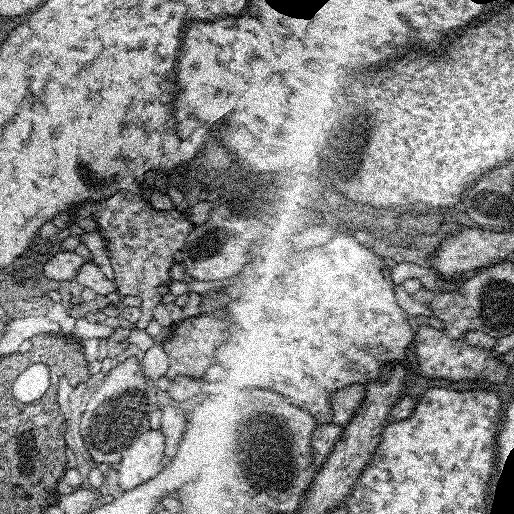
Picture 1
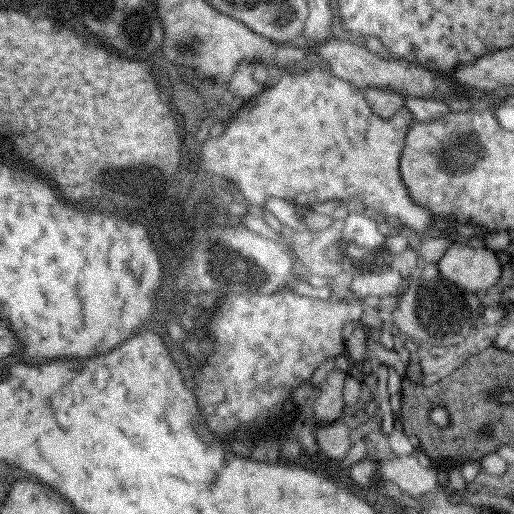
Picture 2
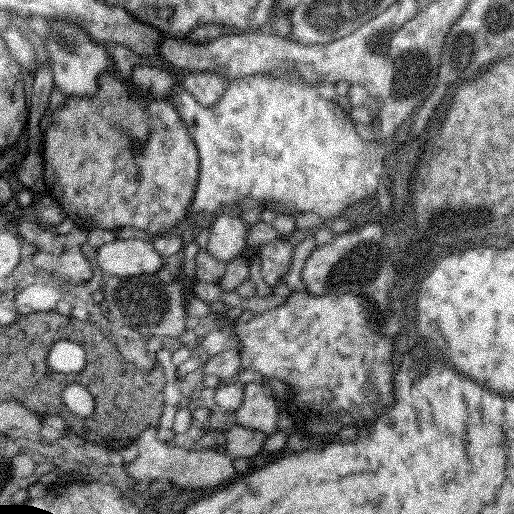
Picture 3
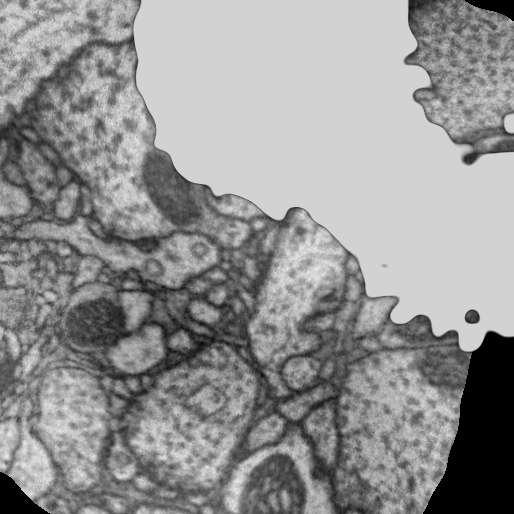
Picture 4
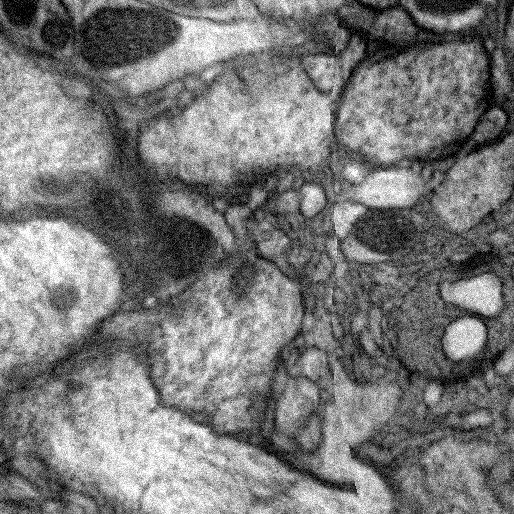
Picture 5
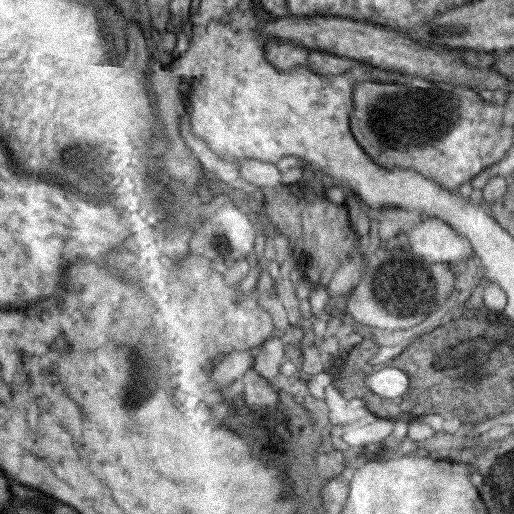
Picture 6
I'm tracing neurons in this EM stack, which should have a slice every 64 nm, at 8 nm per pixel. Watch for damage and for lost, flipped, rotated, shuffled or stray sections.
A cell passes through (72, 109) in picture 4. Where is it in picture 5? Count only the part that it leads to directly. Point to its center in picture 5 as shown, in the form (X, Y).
(218, 341)

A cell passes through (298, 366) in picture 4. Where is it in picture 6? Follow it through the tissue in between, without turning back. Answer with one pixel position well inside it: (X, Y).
(284, 56)

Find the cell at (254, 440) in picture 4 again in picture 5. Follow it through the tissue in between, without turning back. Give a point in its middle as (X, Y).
(393, 25)

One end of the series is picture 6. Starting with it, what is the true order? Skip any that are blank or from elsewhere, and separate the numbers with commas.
6, 1, 2, 3, 5, 4

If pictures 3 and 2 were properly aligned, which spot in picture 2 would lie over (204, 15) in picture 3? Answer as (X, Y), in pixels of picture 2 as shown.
(384, 37)

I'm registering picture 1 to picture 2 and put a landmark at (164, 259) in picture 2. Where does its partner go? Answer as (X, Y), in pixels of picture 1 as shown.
(261, 176)

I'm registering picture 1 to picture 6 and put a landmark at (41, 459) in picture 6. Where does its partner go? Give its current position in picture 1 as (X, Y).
(33, 54)

